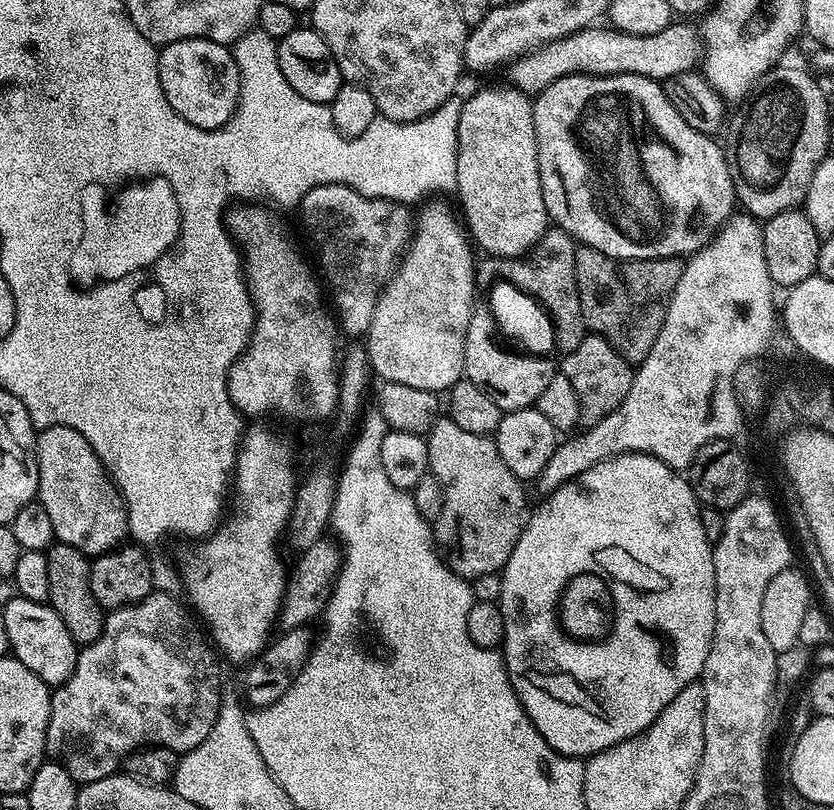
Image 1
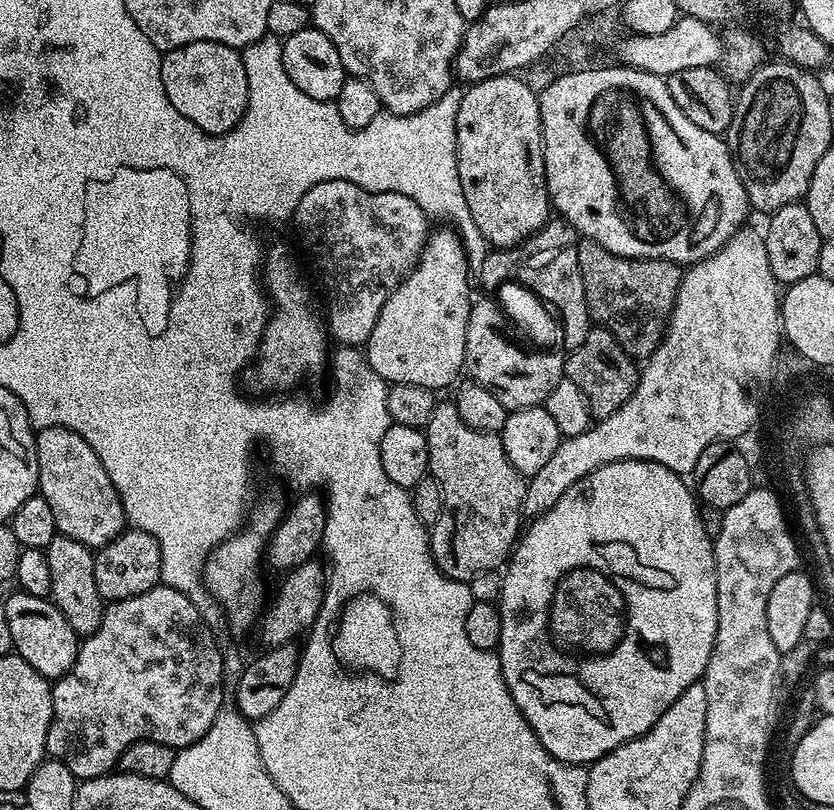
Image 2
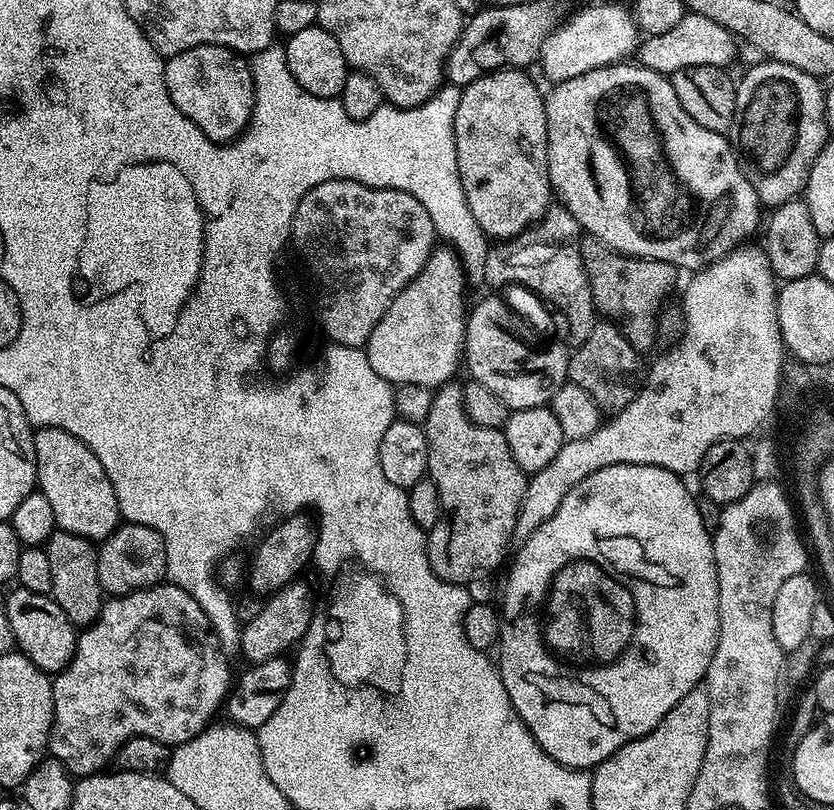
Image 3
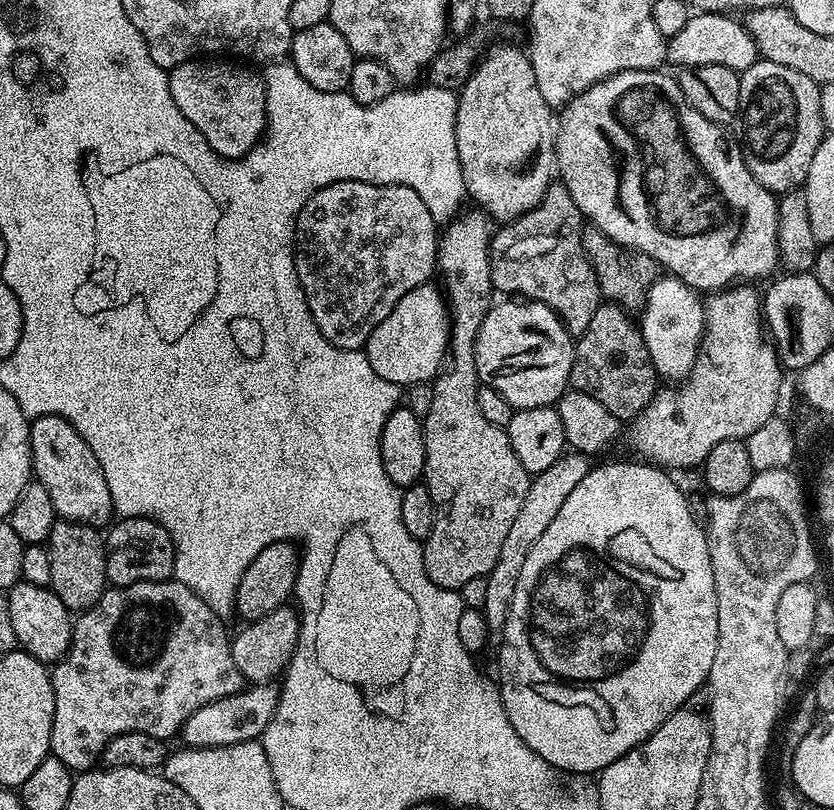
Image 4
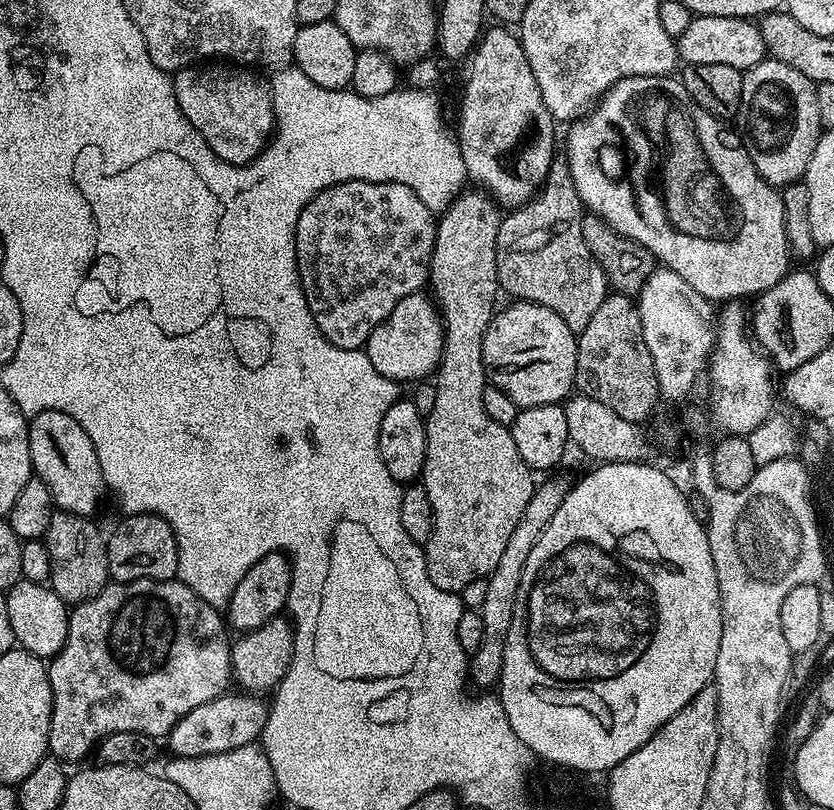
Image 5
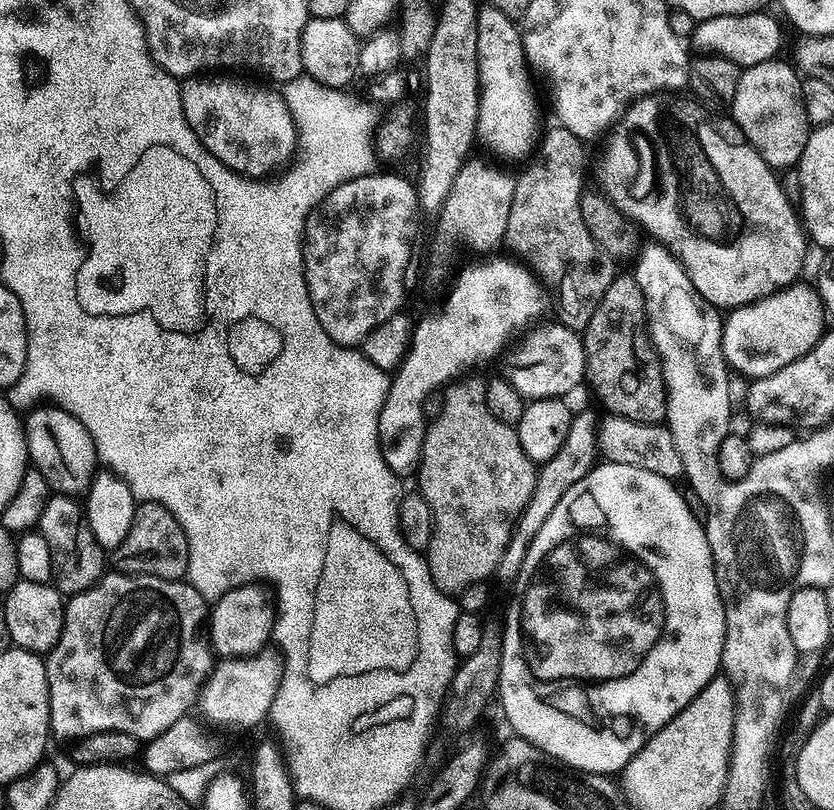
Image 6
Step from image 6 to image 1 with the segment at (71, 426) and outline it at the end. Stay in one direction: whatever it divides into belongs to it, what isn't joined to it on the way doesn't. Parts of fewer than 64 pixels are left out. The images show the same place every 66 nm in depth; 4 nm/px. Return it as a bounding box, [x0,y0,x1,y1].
[36,424,128,558]

